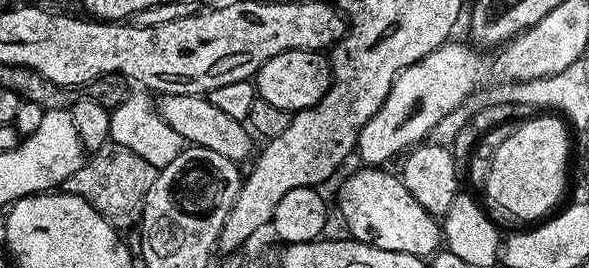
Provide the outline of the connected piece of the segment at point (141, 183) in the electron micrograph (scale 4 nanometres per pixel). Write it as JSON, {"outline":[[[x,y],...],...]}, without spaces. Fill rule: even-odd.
{"outline":[[[110,141],[90,154],[76,174],[71,175],[61,187],[64,192],[85,198],[116,230],[124,231],[142,220],[145,197],[156,182],[157,173],[158,168],[151,163],[127,147]]]}

